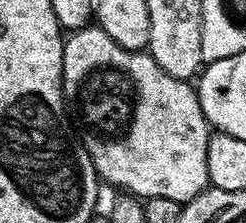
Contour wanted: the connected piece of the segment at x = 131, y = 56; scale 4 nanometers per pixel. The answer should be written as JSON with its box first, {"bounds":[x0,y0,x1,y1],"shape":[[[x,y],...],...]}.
{"bounds":[63,23,213,203],"shape":[[[94,23],[88,25],[86,29],[74,30],[63,42],[63,100],[69,110],[69,117],[73,122],[77,140],[89,155],[89,159],[95,168],[95,174],[99,177],[100,182],[107,184],[108,181],[109,184],[123,189],[119,191],[126,191],[139,199],[164,197],[180,203],[192,201],[198,193],[202,193],[204,189],[208,188],[209,163],[207,162],[207,156],[209,155],[209,139],[213,130],[201,111],[196,86],[191,81],[173,79],[173,75],[161,71],[161,67],[157,67],[157,63],[151,58],[150,53],[137,49],[126,49],[117,43],[113,43],[113,39],[109,39],[109,35],[105,35],[105,31]]]}

